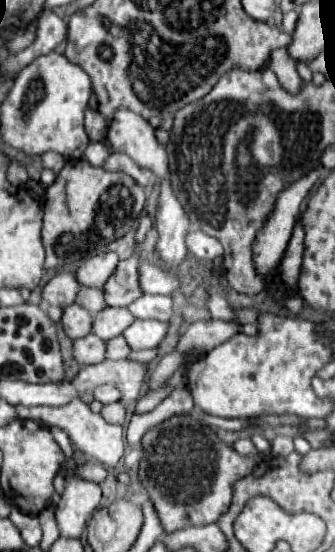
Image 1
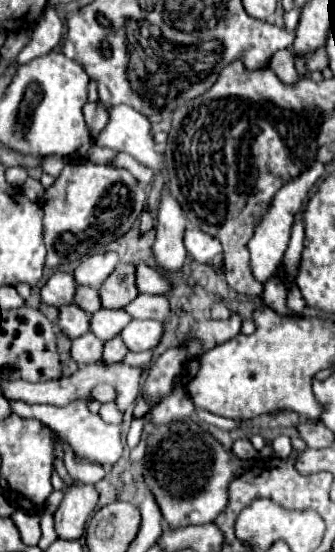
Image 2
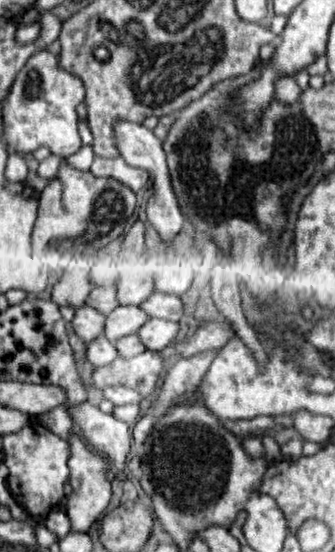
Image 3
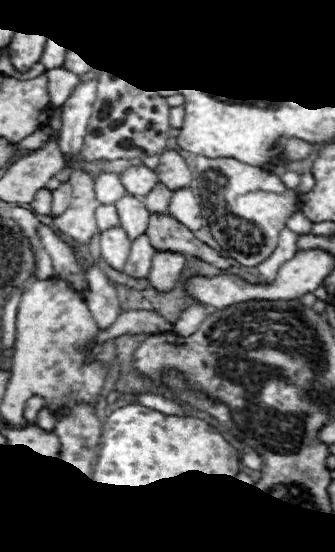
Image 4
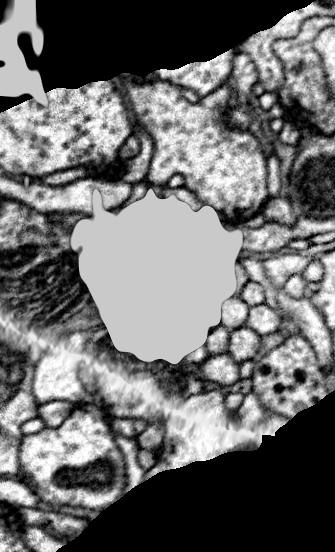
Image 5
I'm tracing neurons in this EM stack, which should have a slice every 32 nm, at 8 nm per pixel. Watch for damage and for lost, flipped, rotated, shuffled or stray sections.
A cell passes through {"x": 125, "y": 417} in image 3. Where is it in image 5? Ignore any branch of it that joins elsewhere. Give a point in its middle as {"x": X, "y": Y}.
{"x": 313, "y": 272}

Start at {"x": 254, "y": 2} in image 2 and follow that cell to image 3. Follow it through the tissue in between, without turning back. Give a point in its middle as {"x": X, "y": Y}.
{"x": 252, "y": 6}

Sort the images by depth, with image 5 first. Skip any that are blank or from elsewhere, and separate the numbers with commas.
5, 2, 1, 4, 3

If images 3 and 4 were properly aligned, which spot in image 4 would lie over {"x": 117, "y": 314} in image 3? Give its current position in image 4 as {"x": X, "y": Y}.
{"x": 140, "y": 214}

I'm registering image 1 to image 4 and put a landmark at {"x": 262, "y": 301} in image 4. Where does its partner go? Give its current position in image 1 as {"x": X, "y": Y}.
{"x": 175, "y": 178}

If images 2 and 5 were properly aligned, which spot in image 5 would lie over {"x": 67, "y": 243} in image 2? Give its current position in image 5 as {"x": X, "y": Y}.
{"x": 174, "y": 379}

